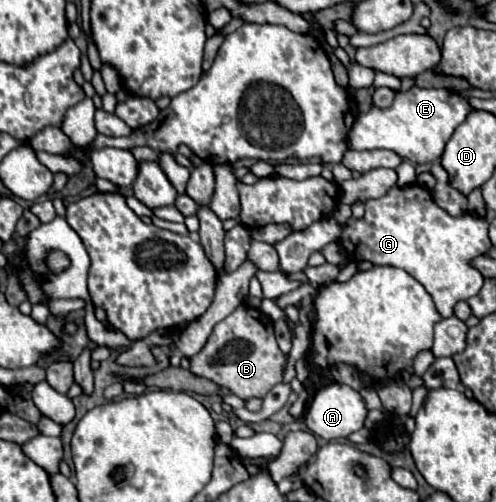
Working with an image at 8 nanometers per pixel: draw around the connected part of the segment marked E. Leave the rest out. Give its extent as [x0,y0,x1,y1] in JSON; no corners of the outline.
[350,86,472,164]

